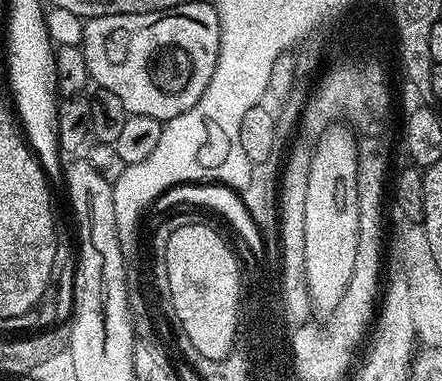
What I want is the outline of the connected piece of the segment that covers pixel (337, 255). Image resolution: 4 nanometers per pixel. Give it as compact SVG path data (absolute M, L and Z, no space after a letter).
M335 126L316 150L310 178L306 218L307 261L303 268L309 270L314 300L320 306L334 305L335 298L342 293L342 286L349 278L350 267L355 264L353 257L358 216L355 214L354 163L358 161L360 148L360 145L351 144L355 138L350 129L343 132Z

